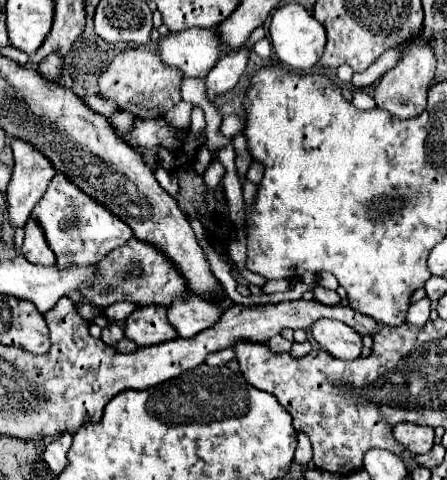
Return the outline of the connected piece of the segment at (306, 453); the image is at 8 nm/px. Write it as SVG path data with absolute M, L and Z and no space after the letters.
M299 434L299 444L297 444L297 450L295 450L295 462L297 464L307 464L313 456L313 450L311 450L311 442L307 440L307 436Z

